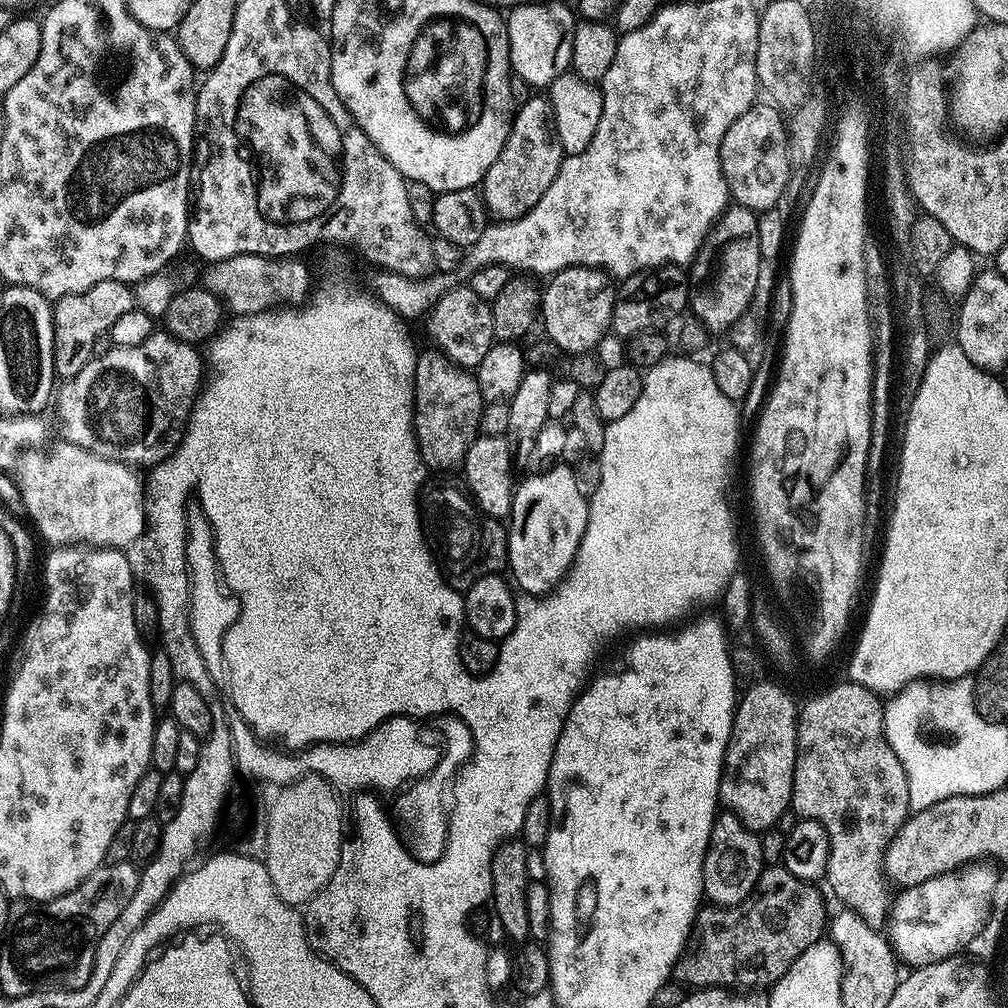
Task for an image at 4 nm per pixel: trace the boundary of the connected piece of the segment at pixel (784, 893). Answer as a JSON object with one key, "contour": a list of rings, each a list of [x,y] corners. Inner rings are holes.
{"contour":[[[768,866],[760,873],[756,889],[744,899],[742,904],[735,904],[733,908],[722,908],[719,906],[704,906],[699,909],[698,922],[692,926],[692,934],[688,938],[688,947],[684,950],[679,964],[674,969],[675,979],[685,980],[688,984],[696,984],[697,989],[707,988],[709,986],[771,986],[777,980],[782,978],[782,974],[786,974],[786,970],[790,970],[792,963],[799,958],[802,953],[810,946],[814,946],[825,935],[826,925],[829,923],[830,915],[824,909],[825,893],[819,892],[817,885],[810,880],[803,880],[794,874],[790,874],[790,870],[786,870],[782,866]]]}

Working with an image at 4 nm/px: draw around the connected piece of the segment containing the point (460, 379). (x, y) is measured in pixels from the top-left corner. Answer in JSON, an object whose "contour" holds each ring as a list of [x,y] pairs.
{"contour":[[[421,351],[416,357],[416,441],[425,469],[452,474],[461,467],[470,446],[481,435],[480,419],[484,399],[475,375],[456,364],[444,352]]]}

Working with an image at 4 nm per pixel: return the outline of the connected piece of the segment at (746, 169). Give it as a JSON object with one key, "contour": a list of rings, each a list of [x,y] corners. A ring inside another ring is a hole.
{"contour":[[[757,102],[726,130],[720,147],[720,165],[729,197],[743,208],[759,214],[780,204],[790,179],[790,134],[779,108],[771,102]]]}

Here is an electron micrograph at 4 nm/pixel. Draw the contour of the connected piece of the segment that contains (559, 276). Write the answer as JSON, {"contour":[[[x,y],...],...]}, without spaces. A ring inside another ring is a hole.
{"contour":[[[564,268],[561,272],[555,273],[547,281],[548,289],[545,287],[542,292],[542,324],[544,320],[543,335],[552,343],[559,346],[564,354],[588,354],[604,335],[609,335],[612,327],[612,311],[616,305],[617,285],[613,277],[599,268]]]}

